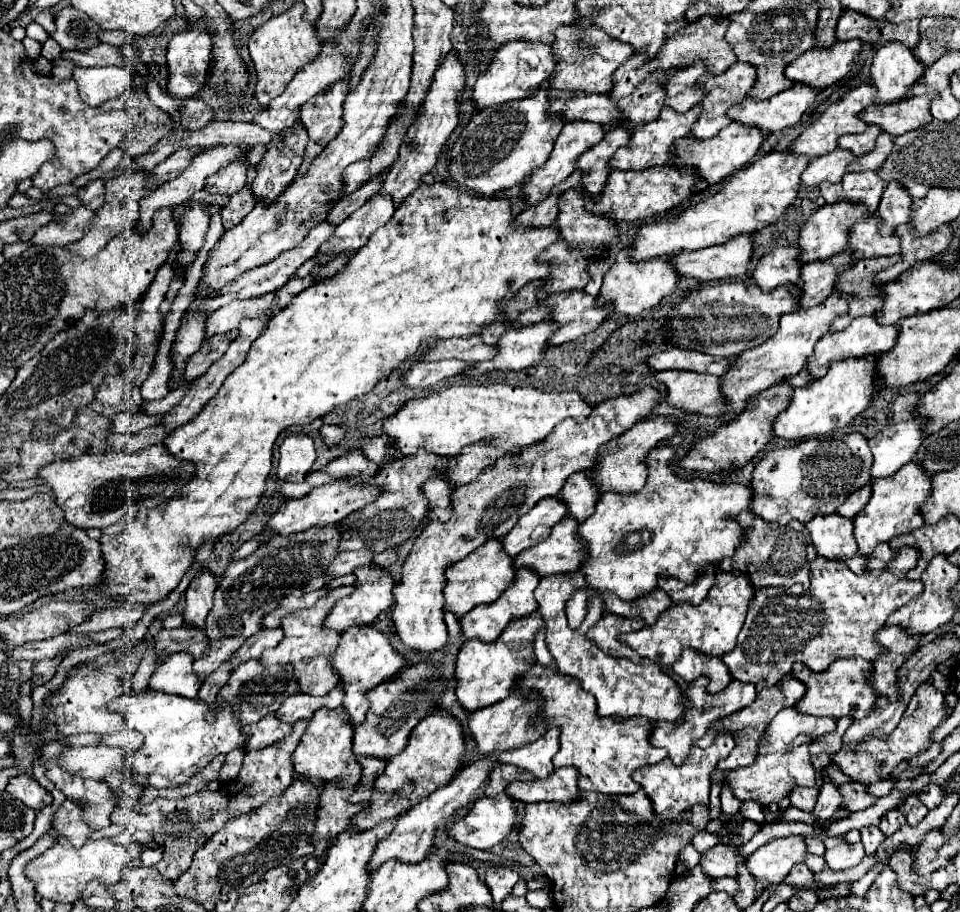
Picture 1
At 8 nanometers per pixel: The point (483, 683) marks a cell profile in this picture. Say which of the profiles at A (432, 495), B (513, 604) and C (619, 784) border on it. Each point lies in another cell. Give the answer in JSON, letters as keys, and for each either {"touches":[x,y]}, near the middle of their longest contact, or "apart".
{"A":"apart","B":{"touches":[501,633]},"C":{"touches":[522,674]}}

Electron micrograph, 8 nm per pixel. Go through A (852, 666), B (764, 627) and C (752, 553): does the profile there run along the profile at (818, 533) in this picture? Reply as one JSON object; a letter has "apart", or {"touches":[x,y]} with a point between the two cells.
{"A":"apart","B":{"touches":[845,564]},"C":{"touches":[810,539]}}

